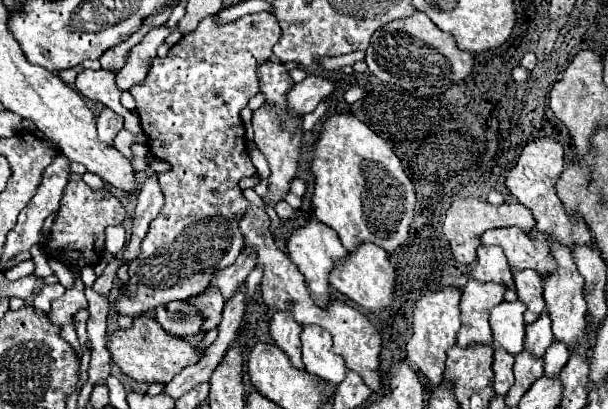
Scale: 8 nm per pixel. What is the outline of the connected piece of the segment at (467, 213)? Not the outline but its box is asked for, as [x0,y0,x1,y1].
[443,198,535,264]

